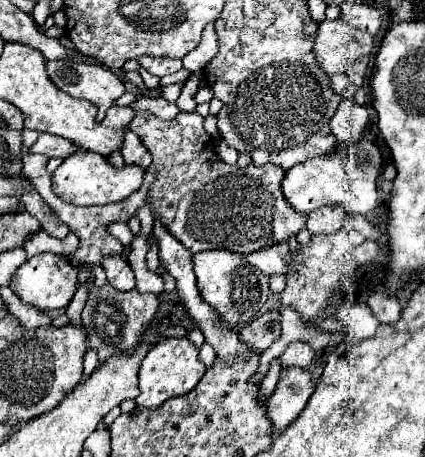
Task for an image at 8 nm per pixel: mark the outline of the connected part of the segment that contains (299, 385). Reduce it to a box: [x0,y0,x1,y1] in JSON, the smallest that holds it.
[269,367,317,431]

